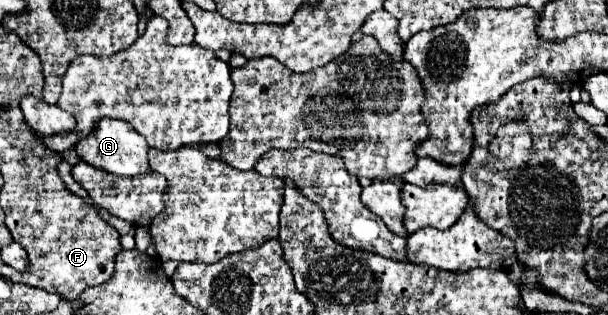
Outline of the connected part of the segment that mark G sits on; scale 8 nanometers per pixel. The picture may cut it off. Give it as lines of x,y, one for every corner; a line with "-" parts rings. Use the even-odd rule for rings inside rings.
101,118
95,122
93,132
87,138
81,138
75,146
75,152
79,158
95,168
101,168
111,174
119,176
137,176
137,174
147,174
149,172
149,162
147,162
147,142
143,136
135,134
131,130
131,124
123,120
111,120
111,118

